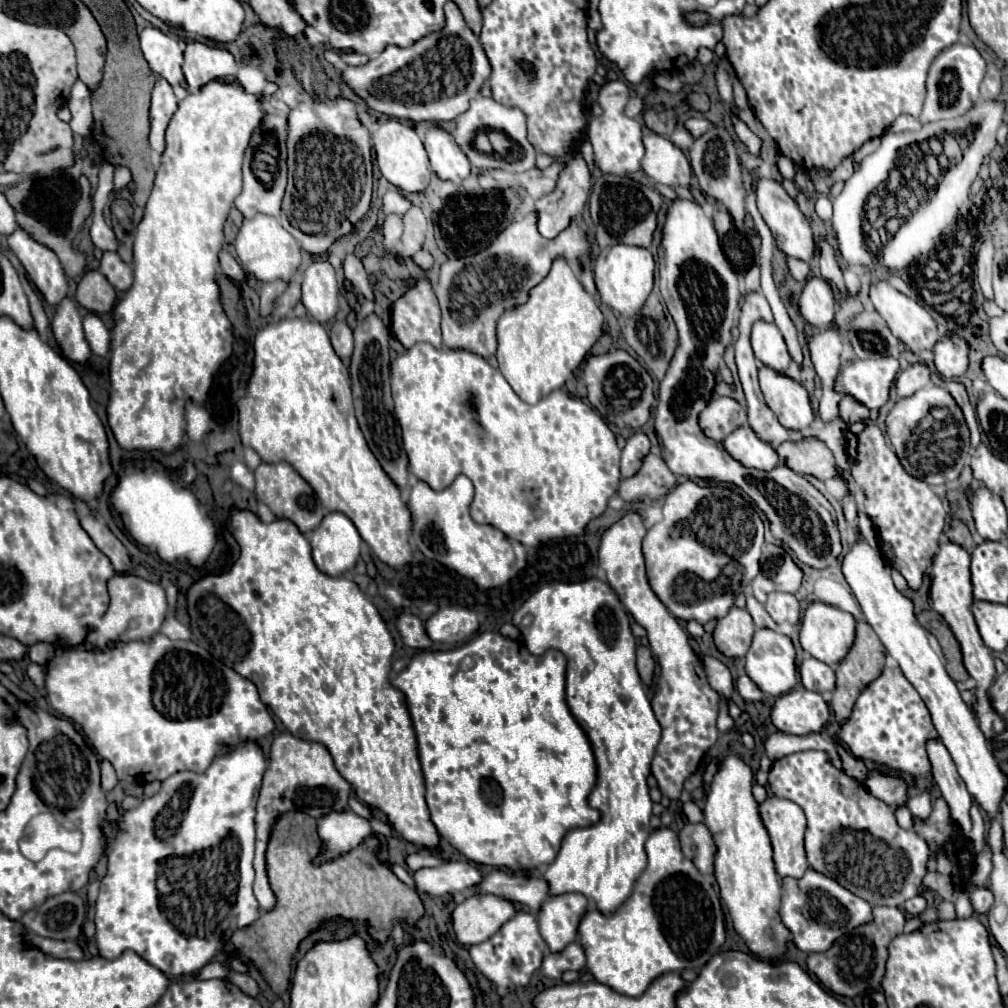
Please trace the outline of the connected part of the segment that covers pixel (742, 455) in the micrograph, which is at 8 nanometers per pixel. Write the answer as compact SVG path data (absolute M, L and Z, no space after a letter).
M740 426L722 440L724 450L742 466L756 470L772 470L778 464L776 450L770 444L764 444L752 428Z

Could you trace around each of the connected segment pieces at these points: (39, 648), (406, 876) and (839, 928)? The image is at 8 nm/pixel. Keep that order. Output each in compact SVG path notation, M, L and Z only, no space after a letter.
M38 642L38 644L34 644L34 646L28 648L30 660L36 662L36 664L40 664L40 666L46 666L48 660L54 656L54 652L56 652L56 650L54 650L52 646L48 646L46 642Z
M385 863L385 865L387 867L389 867L392 872L405 884L407 884L408 886L413 886L414 887L414 880L412 880L412 874L410 872L408 872L409 870L396 865L396 864L388 864Z
M808 870L800 880L782 880L782 888L782 922L790 928L794 944L804 952L826 952L842 934L872 922L872 906L866 900L840 888L836 880L820 876L820 872Z

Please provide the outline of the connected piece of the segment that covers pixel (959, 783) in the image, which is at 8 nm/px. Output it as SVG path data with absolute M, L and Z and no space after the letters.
M932 738L926 742L926 752L928 760L932 766L934 780L942 792L942 798L950 806L952 820L960 828L962 834L972 830L972 820L970 820L970 806L972 806L972 796L968 796L968 790L964 788L964 780L960 780L960 774L956 770L956 764L942 744L940 738Z

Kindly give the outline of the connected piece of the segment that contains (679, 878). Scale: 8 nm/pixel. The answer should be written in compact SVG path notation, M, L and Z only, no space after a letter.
M658 828L646 840L644 850L648 866L638 878L632 896L610 916L598 914L598 910L586 912L578 928L578 942L584 944L588 972L598 982L634 998L642 996L666 972L704 968L726 940L720 896L712 882L682 854L678 834L670 828Z

